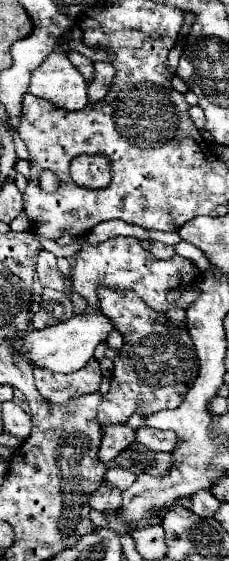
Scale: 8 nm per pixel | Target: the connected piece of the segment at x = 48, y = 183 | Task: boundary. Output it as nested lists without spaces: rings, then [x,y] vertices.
[[[44,170],[42,174],[40,174],[40,188],[44,190],[44,192],[48,192],[48,194],[52,194],[52,192],[56,192],[58,190],[58,186],[60,186],[60,182],[58,182],[58,178],[56,178],[56,174],[54,172],[50,172],[50,170]]]

